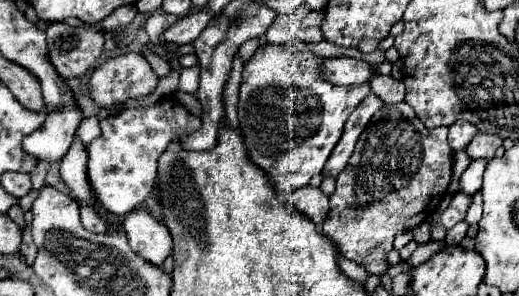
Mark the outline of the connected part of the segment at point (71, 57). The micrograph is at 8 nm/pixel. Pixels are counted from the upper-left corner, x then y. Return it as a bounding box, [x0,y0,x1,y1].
[47,22,103,80]

